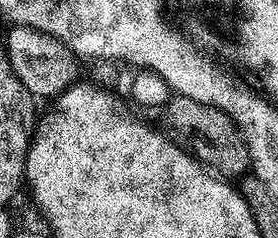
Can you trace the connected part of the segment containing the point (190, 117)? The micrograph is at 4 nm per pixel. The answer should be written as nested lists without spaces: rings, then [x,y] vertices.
[[[178,96],[171,98],[170,110],[171,126],[176,130],[174,133],[186,143],[190,153],[194,154],[204,166],[218,174],[220,178],[238,180],[251,170],[251,153],[247,142],[243,139],[243,134],[237,128],[237,124],[228,114],[209,104],[197,104],[197,100]]]

